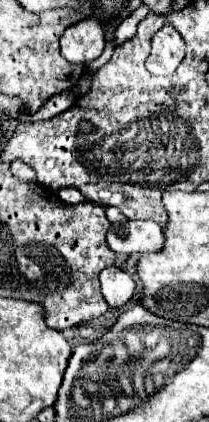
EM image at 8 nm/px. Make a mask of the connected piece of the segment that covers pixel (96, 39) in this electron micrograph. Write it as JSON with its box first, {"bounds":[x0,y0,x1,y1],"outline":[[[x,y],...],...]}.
{"bounds":[61,18,105,64],"outline":[[[87,18],[65,28],[61,36],[61,54],[73,64],[89,64],[105,50],[105,32],[95,18]]]}

